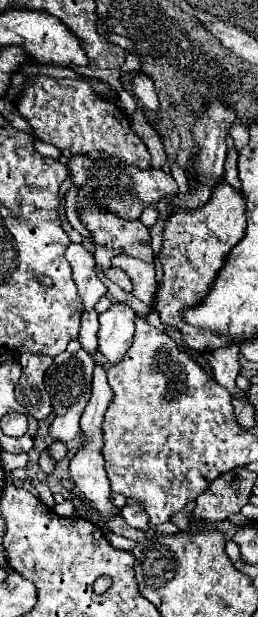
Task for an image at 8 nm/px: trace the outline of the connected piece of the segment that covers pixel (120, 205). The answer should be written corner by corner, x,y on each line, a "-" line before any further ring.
103,154
103,162
101,168
97,164
93,164
93,160
89,156
73,156
69,160
69,168
73,174
73,184
83,186
87,180
97,180
99,188
95,190
95,198
101,200
101,204
107,204
107,208
111,208
113,212
121,212
127,218
139,218
143,208
149,204
159,202
163,196
171,196
175,192
175,180
171,178
171,174
163,172
163,170
137,170
137,168
125,168
123,164
113,164
113,158

